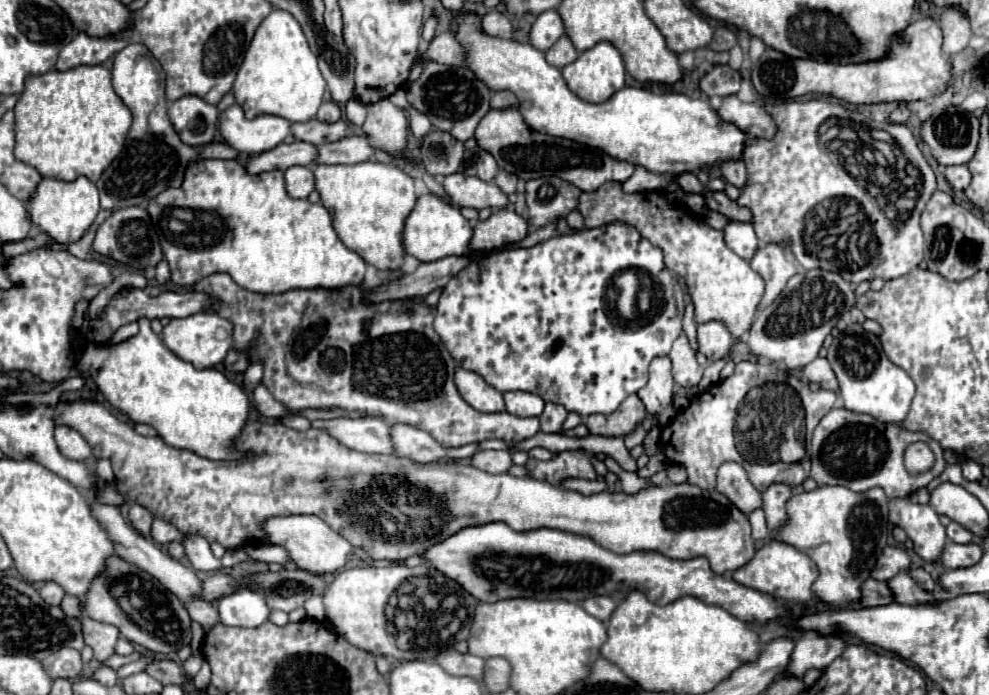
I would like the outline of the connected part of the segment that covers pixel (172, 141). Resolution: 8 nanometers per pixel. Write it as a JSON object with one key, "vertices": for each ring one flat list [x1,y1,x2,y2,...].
{"vertices":[[131,43,115,55,113,63,113,89,133,113,133,125,125,141,123,153,105,169,97,181,101,195,101,209,115,211,131,205,147,207,157,193,181,185,185,169,199,157,197,149,185,145,169,121,165,99,165,71,159,61,141,43]]}

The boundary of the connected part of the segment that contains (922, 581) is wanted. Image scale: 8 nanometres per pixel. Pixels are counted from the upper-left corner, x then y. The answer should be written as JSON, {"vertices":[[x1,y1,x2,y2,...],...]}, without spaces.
{"vertices":[[919,567,919,569,911,569,909,571,909,575,923,587,923,589,927,589,927,591,933,591,933,587,935,587,935,583,933,583,933,579,931,579,931,575,923,569,923,567]]}

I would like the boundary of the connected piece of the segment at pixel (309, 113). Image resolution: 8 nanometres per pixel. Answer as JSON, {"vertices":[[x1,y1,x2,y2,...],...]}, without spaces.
{"vertices":[[273,9,255,31,255,37,237,71,233,85,237,105,245,109,245,117,257,117,257,113,273,113,277,117,285,117,291,123,301,123,315,117,323,101,323,93,325,79,317,67,317,57,307,45,301,25,291,13]]}

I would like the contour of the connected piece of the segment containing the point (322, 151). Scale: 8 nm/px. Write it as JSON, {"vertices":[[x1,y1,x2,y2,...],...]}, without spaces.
{"vertices":[[351,135,341,141,319,145,315,165,333,165,333,163,361,163,367,161,369,155,373,155,373,149,369,141,363,135]]}

